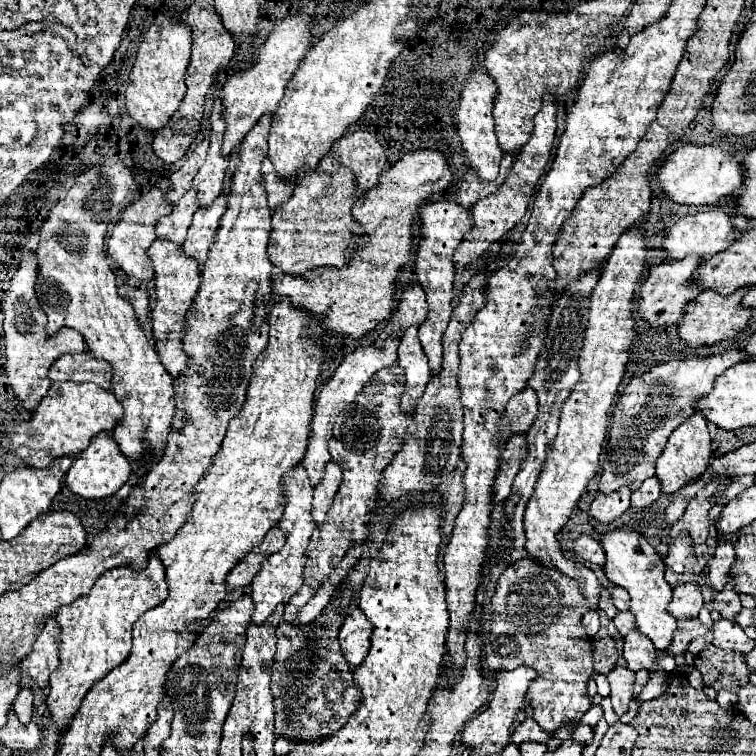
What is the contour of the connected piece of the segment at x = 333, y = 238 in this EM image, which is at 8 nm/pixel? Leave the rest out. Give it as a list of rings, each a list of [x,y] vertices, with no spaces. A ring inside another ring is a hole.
[[[341,168],[335,176],[321,170],[305,172],[303,180],[293,190],[293,196],[273,212],[273,230],[267,246],[269,260],[285,274],[293,276],[303,276],[309,270],[323,266],[343,268],[349,244],[361,238],[355,234],[359,224],[355,224],[351,216],[355,200],[355,176],[351,176],[347,168]]]

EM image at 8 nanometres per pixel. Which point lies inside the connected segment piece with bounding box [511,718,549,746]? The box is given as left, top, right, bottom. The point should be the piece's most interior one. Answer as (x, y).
(528, 729)

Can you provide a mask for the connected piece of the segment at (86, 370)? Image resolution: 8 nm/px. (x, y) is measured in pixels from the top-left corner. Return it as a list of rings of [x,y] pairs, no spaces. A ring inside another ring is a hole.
[[[89,352],[61,356],[49,370],[49,378],[71,382],[93,382],[105,390],[111,390],[111,364],[93,358]]]

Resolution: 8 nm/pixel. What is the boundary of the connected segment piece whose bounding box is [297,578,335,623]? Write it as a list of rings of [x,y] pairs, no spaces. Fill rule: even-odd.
[[[331,578],[331,582],[327,582],[325,586],[321,586],[317,591],[317,594],[307,602],[307,604],[301,608],[297,618],[302,623],[309,623],[314,620],[322,610],[329,604],[329,598],[335,594],[335,582]]]

